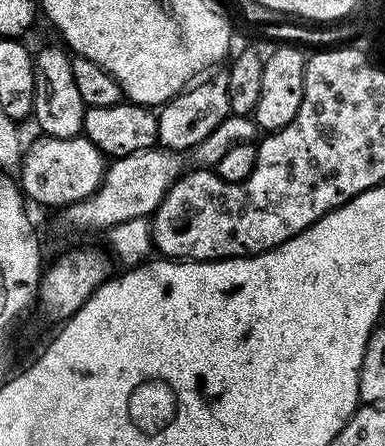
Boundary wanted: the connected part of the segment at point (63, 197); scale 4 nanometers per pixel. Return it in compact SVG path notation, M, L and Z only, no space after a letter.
M51 135L38 137L34 144L25 148L20 164L20 186L23 195L31 204L39 203L42 207L58 207L57 209L65 209L70 204L80 201L84 197L88 197L102 183L102 175L106 172L108 166L107 160L101 151L96 149L96 145L92 145L84 137L77 139L57 139Z

